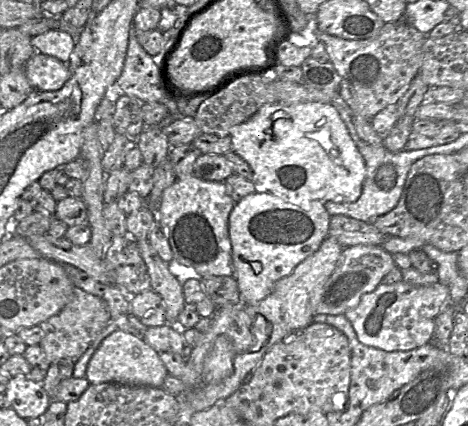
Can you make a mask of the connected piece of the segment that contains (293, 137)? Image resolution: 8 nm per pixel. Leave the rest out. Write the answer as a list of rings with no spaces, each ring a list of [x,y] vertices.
[[[305,102],[291,105],[267,103],[249,119],[231,128],[229,136],[231,138],[232,151],[245,160],[251,167],[253,171],[252,182],[256,187],[256,192],[247,195],[234,204],[228,218],[228,235],[231,244],[233,276],[237,281],[241,300],[246,304],[256,304],[273,291],[275,284],[279,280],[289,276],[300,262],[317,251],[324,239],[328,237],[331,215],[325,207],[325,202],[352,203],[360,197],[366,175],[366,163],[338,111],[331,104],[318,102]]]

